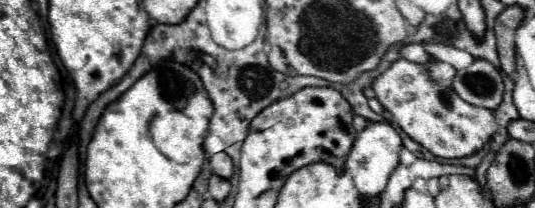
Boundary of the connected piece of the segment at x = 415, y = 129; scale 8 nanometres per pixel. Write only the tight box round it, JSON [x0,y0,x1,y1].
[371,59,497,159]

